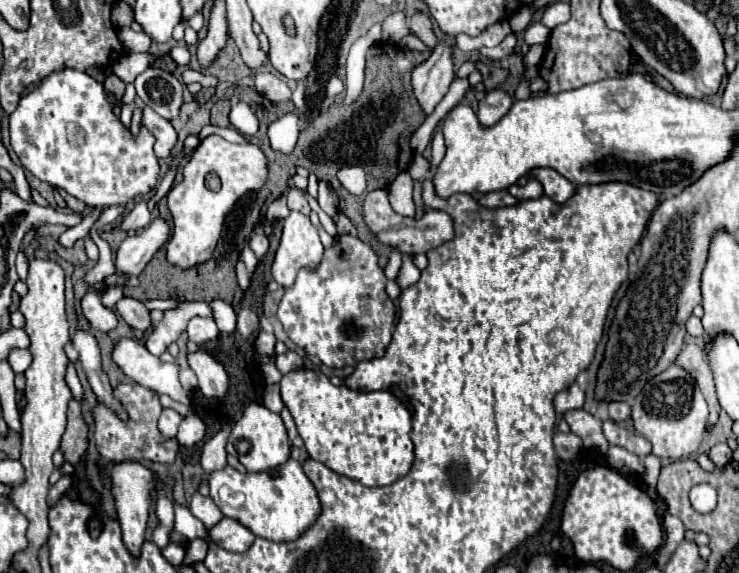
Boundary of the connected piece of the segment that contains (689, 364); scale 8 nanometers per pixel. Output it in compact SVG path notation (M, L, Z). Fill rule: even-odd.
M685 345L675 361L679 367L687 369L695 379L697 383L701 385L701 391L709 403L709 421L707 421L707 427L713 429L719 421L719 411L721 411L721 405L717 401L717 395L715 395L715 385L713 385L713 375L711 375L711 369L707 365L707 357L705 357L705 351L697 345Z

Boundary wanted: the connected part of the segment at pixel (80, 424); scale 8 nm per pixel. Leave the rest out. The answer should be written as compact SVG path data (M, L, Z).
M71 399L69 401L69 411L67 411L67 429L61 439L61 451L65 455L65 461L71 465L77 465L81 455L87 451L89 445L89 427L83 419L81 405Z

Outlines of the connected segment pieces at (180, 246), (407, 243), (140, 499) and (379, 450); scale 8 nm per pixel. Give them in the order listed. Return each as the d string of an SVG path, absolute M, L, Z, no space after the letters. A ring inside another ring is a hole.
M209 135L197 147L193 159L183 167L185 179L175 185L167 199L173 215L173 235L167 243L167 261L183 269L205 263L219 241L227 213L235 207L241 195L263 187L267 177L265 155L257 145L251 143L229 143L219 135ZM215 173L221 181L219 191L211 191L205 185L205 177Z
M369 191L365 195L365 205L363 205L363 217L369 229L377 235L377 239L389 247L399 247L401 253L427 253L429 249L435 249L443 245L445 241L451 241L455 231L453 231L453 219L445 211L427 211L421 221L401 217L397 215L387 199L387 191Z
M127 461L127 463L115 463L111 469L107 469L113 477L113 495L115 495L115 505L119 513L119 523L123 529L123 543L125 547L137 557L141 553L141 545L145 543L145 529L147 529L147 515L151 507L151 495L157 487L157 479L153 471L143 467L137 461Z
M297 369L297 371L283 375L281 397L297 423L297 429L305 441L305 447L307 447L311 459L321 461L335 473L345 475L353 481L359 481L365 487L391 485L409 473L409 469L413 465L413 443L409 437L411 413L403 405L403 401L397 399L393 393L389 393L389 391L361 393L361 391L347 389L345 385L335 387L329 381L329 377L325 377L321 371Z

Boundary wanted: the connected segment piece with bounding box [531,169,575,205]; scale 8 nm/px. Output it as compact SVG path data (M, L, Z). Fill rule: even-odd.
M535 169L531 171L531 177L535 177L543 185L545 195L557 201L559 205L569 201L575 193L575 185L569 185L569 181L565 181L565 177L561 177L553 169Z

